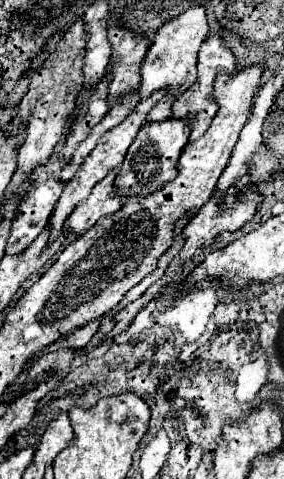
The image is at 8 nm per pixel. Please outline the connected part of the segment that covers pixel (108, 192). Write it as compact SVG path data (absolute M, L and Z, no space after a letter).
M111 170L99 184L95 184L91 196L75 206L75 210L71 212L71 216L65 222L65 230L69 234L81 236L91 226L95 226L95 222L99 218L111 216L121 210L123 202L119 200L119 196L115 196L115 190L113 190L113 180L115 180L117 172L119 170Z

